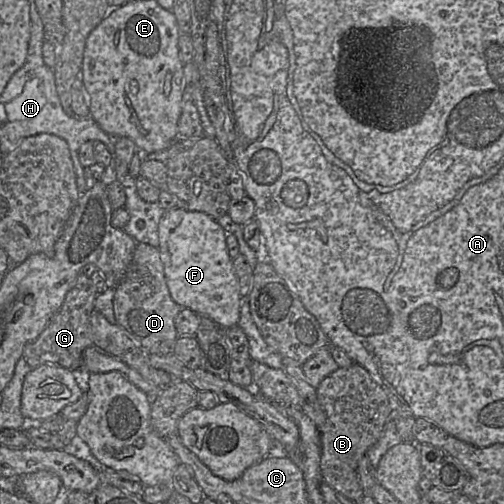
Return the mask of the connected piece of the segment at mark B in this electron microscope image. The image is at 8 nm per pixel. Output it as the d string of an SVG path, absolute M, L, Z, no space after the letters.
M357 363L349 367L339 367L324 378L316 390L319 402L327 414L326 422L322 426L317 427L321 439L320 467L323 482L326 482L345 497L353 501L360 501L365 496L365 493L358 477L357 464L359 459L367 454L368 449L373 446L381 436L392 410L389 396L372 379L366 368Z

